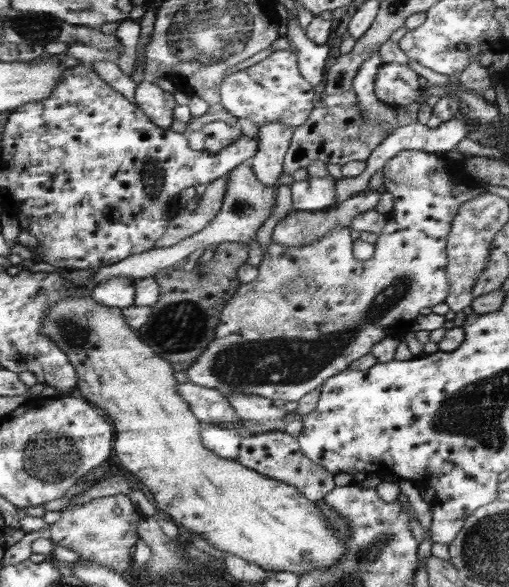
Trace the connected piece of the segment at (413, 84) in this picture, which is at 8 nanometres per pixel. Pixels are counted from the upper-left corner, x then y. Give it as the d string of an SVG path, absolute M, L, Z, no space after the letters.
M384 63L374 81L377 99L395 109L415 103L422 90L419 75L402 63Z

